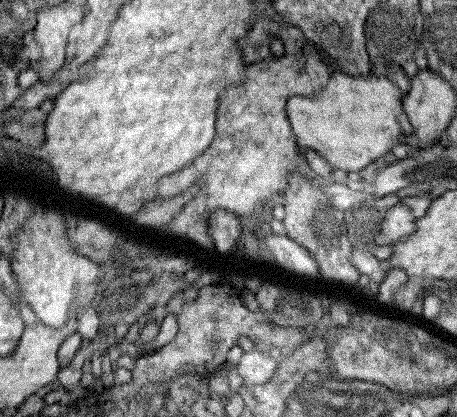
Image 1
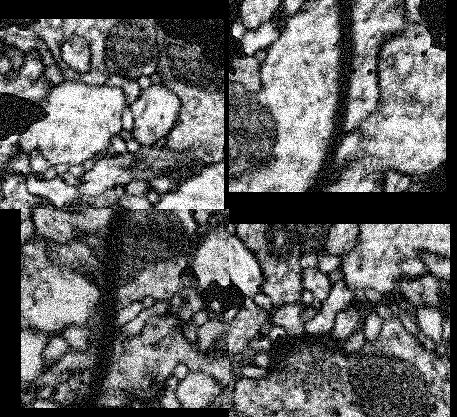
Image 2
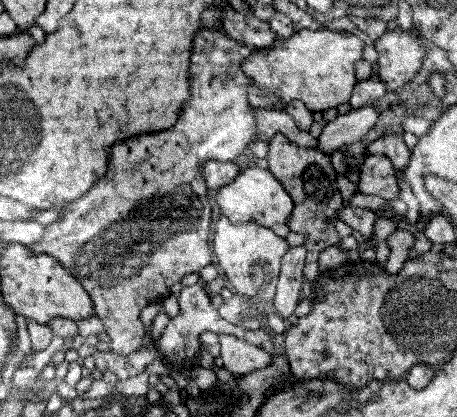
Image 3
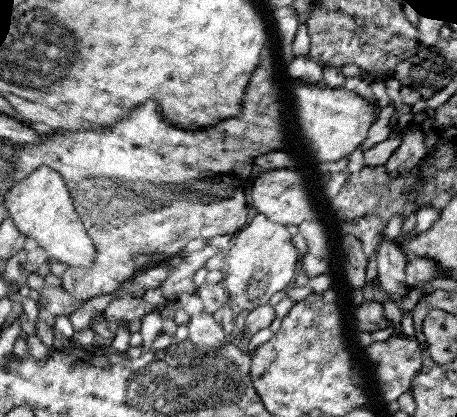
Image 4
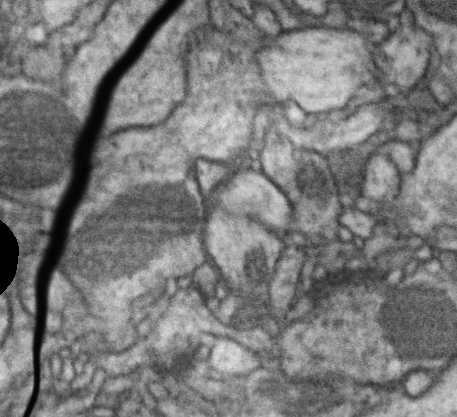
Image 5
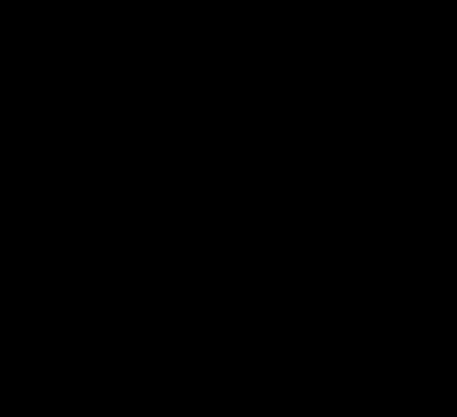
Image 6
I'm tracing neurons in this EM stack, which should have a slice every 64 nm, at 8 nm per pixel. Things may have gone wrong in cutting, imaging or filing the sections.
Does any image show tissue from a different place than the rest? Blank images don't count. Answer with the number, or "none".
none

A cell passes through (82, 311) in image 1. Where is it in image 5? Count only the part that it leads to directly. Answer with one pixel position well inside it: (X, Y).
(52, 320)

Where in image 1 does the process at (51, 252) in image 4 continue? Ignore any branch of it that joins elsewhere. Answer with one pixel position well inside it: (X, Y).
(50, 277)

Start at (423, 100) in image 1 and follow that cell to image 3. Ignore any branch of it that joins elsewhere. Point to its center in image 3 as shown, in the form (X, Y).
(399, 54)

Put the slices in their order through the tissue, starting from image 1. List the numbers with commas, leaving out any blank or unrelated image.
1, 2, 5, 3, 4

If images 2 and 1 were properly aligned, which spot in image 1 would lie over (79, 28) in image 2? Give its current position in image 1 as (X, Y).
(336, 13)

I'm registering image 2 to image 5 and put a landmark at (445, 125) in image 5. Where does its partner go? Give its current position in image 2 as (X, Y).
(183, 185)

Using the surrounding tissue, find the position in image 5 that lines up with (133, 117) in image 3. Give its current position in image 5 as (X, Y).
(120, 112)

